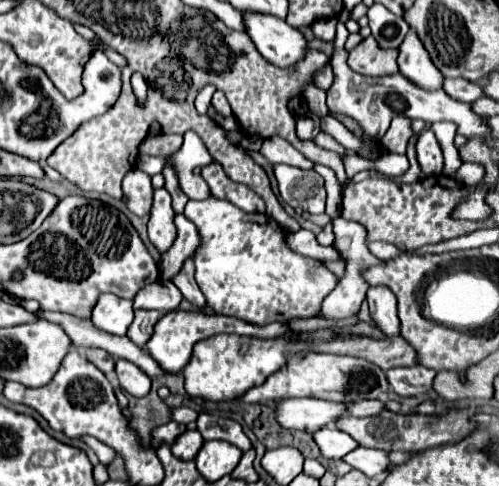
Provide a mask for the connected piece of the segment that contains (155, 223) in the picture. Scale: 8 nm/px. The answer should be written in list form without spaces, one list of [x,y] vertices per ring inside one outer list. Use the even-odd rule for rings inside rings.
[[[155,189],[153,197],[153,209],[151,209],[151,219],[149,219],[149,239],[151,243],[163,253],[167,251],[177,235],[175,223],[173,223],[173,209],[171,209],[171,197],[165,189]]]

